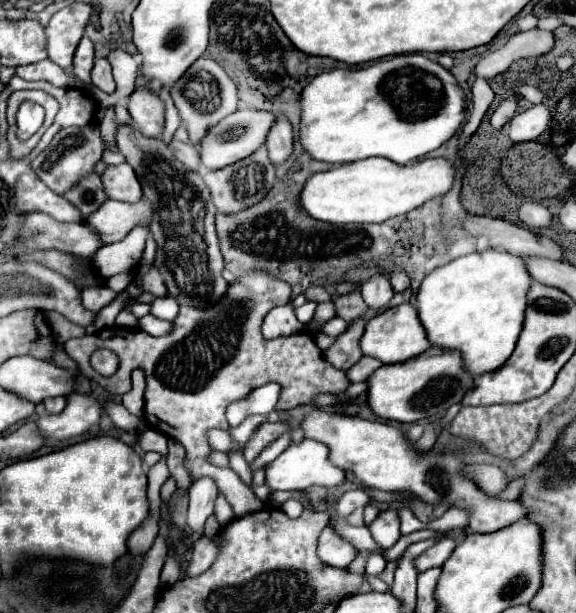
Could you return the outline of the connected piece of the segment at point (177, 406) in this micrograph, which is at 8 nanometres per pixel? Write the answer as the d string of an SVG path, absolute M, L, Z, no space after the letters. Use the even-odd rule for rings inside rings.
M246 273L246 277L230 285L226 297L214 305L214 309L180 307L180 315L174 321L174 333L166 337L152 337L142 329L108 327L94 335L66 341L64 351L76 361L84 377L94 379L106 391L116 395L124 395L130 389L130 373L134 369L142 369L146 377L144 415L146 421L156 419L150 421L150 429L180 441L186 449L186 471L190 475L190 483L200 477L214 479L220 493L234 509L234 515L242 517L262 509L264 503L234 471L224 471L208 461L214 449L208 445L206 433L208 429L230 429L224 415L230 403L244 399L252 389L272 381L282 387L280 401L276 405L278 411L288 411L298 405L314 405L314 397L322 393L338 397L338 405L342 407L338 411L340 415L352 417L358 411L354 399L344 399L344 393L350 387L346 373L326 361L312 335L296 333L278 337L276 341L264 341L260 333L262 315L272 307L286 305L290 293L292 289L284 281L278 281L268 273ZM94 349L110 349L118 355L120 365L112 377L102 377L90 367L90 355Z

